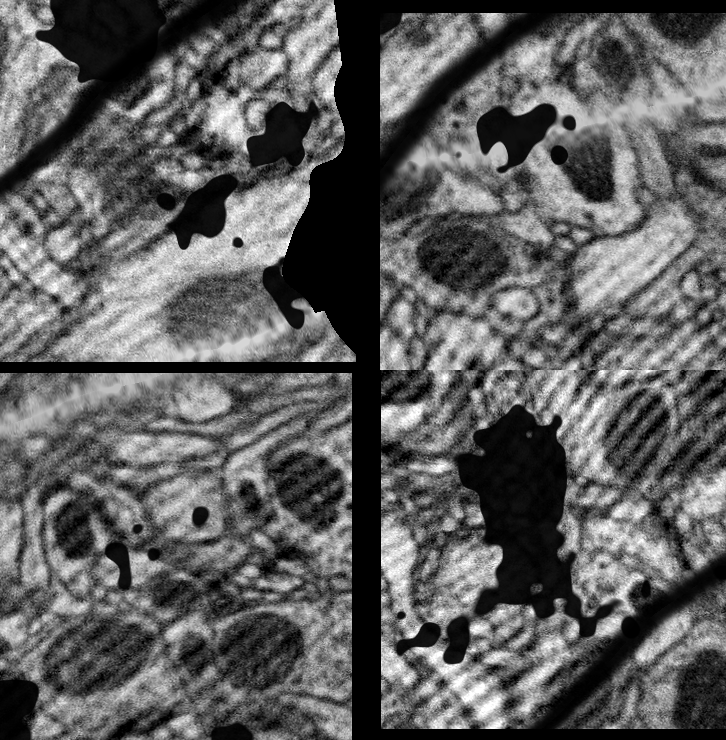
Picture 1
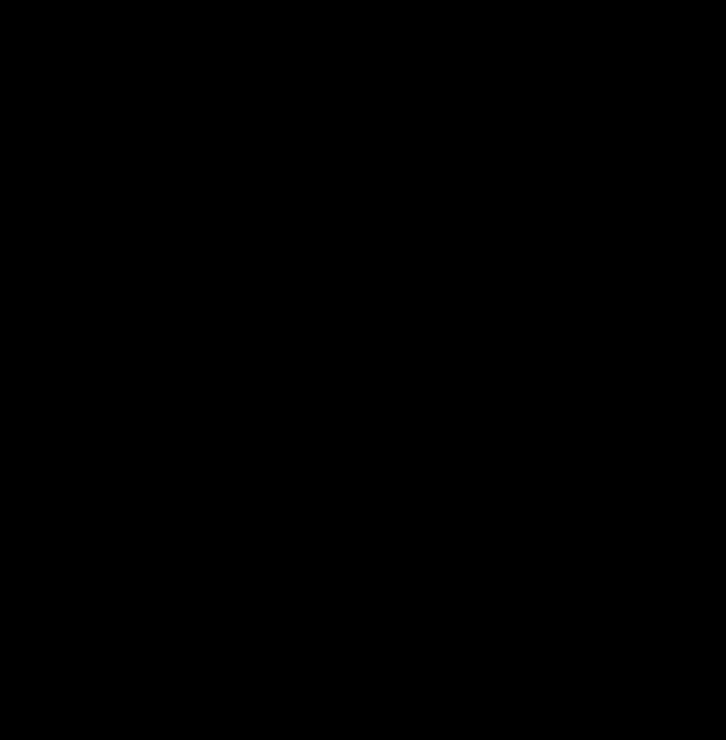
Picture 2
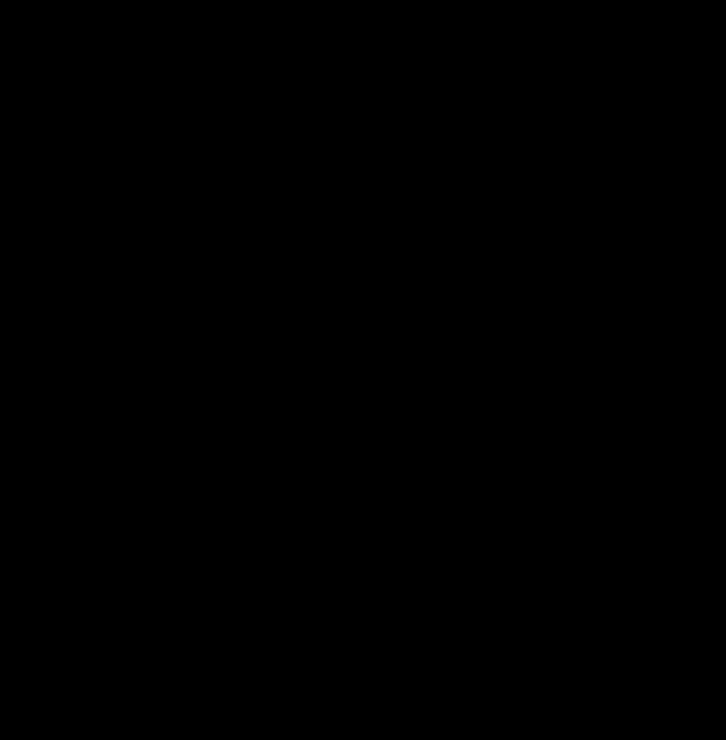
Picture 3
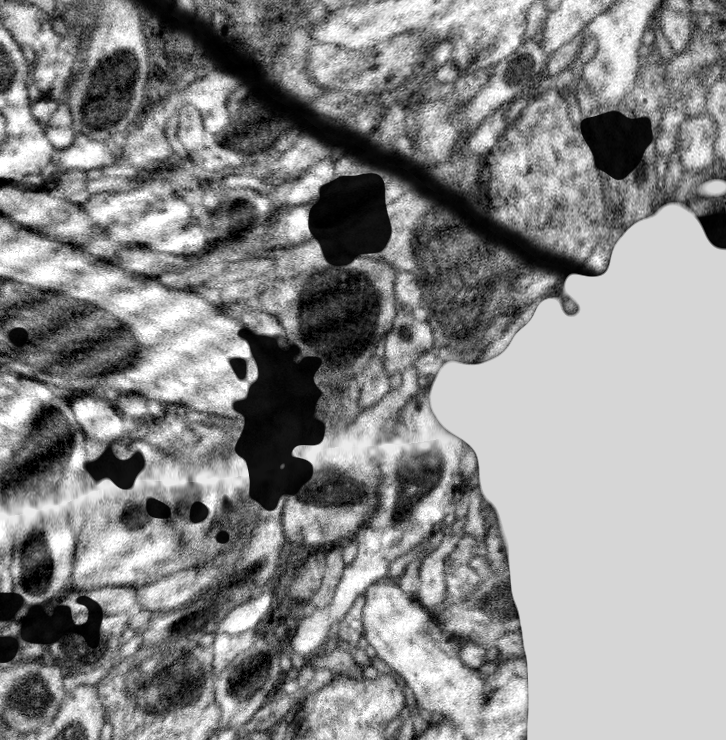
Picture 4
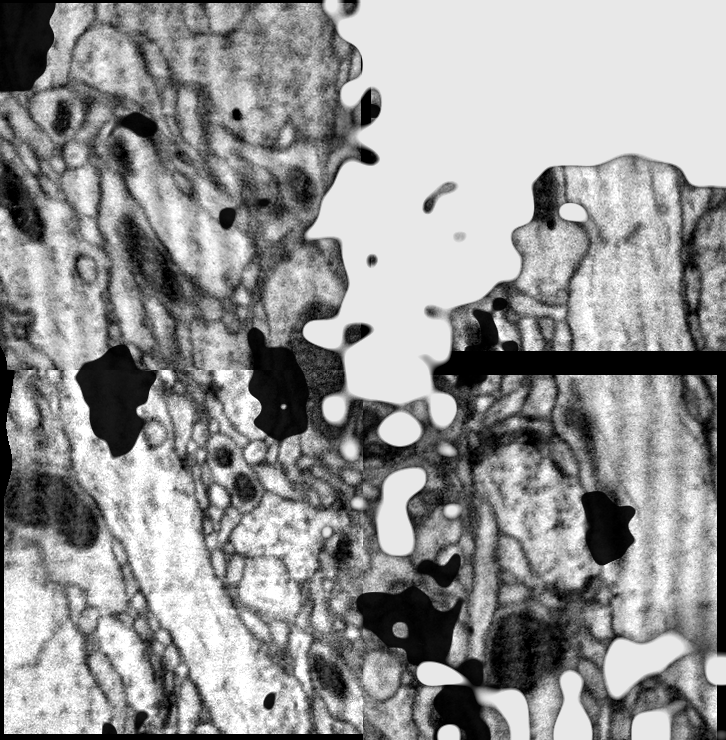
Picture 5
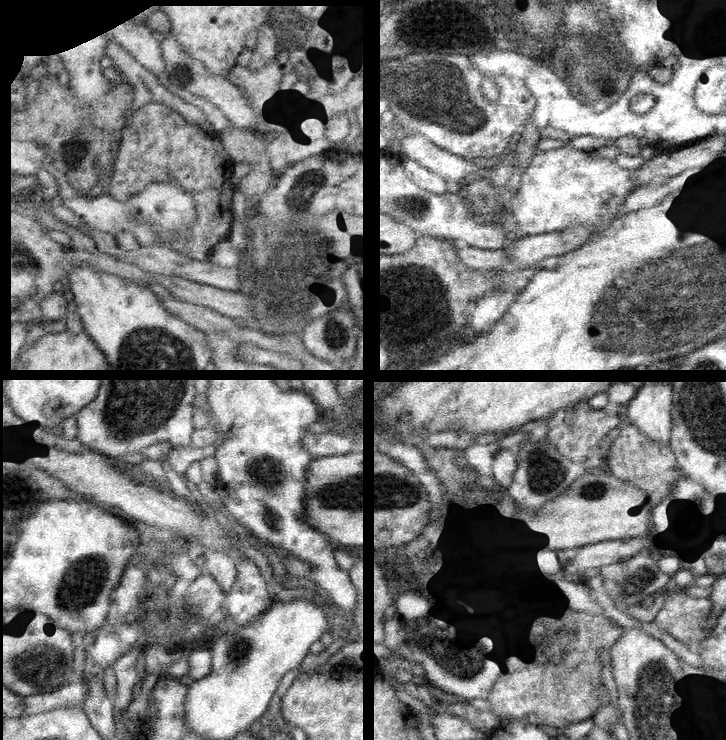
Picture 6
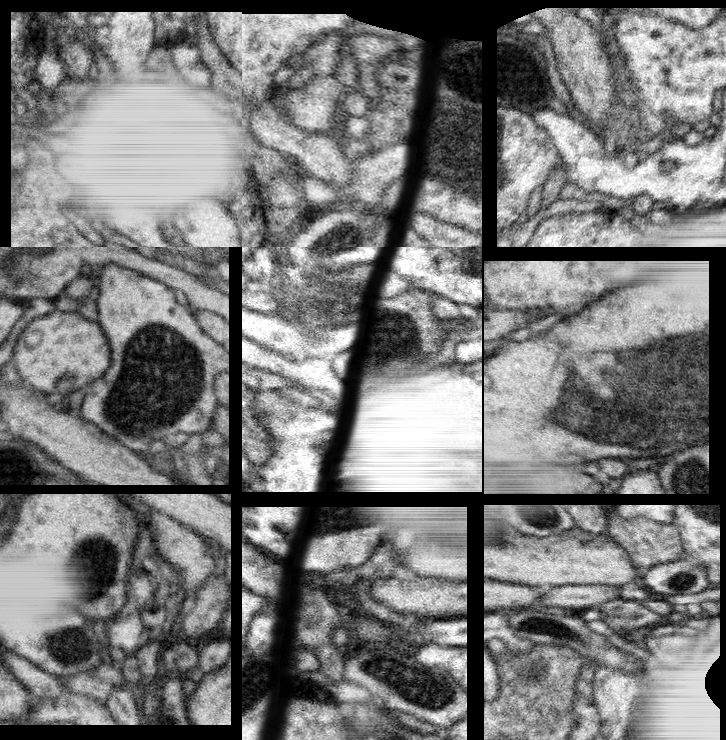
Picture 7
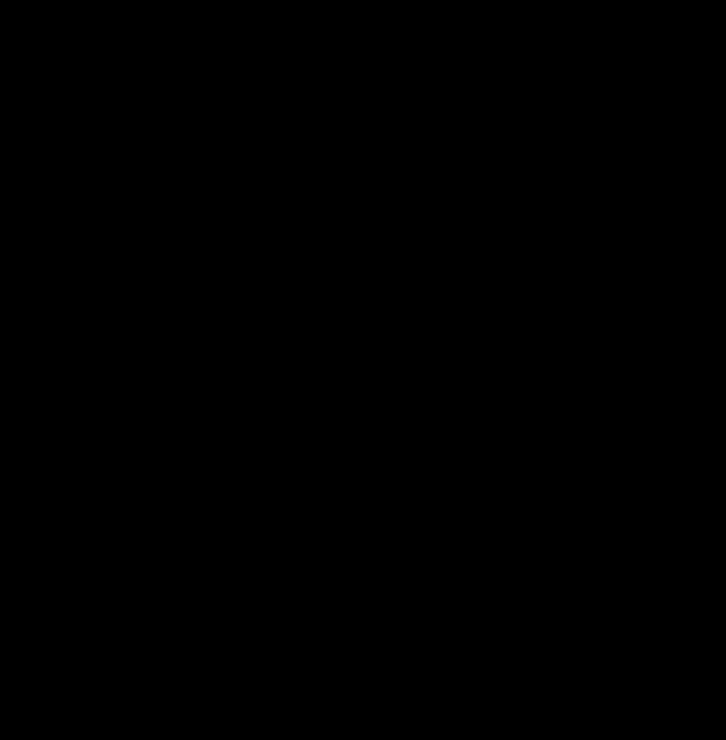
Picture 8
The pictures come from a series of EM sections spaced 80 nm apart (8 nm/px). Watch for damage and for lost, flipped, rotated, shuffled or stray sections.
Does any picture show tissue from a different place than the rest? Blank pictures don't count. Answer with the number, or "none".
5

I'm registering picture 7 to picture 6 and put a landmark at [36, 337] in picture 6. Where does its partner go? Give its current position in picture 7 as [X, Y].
[52, 313]

